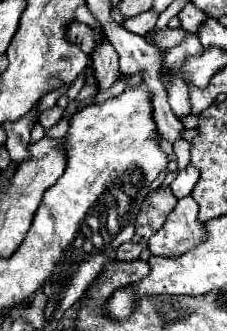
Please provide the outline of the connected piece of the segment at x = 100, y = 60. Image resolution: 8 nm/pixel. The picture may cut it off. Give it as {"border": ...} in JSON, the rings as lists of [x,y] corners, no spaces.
{"border":[[[102,42],[100,46],[96,46],[96,50],[92,52],[92,68],[98,80],[98,92],[108,90],[120,76],[118,70],[118,54],[116,50],[110,46],[110,42]]]}

